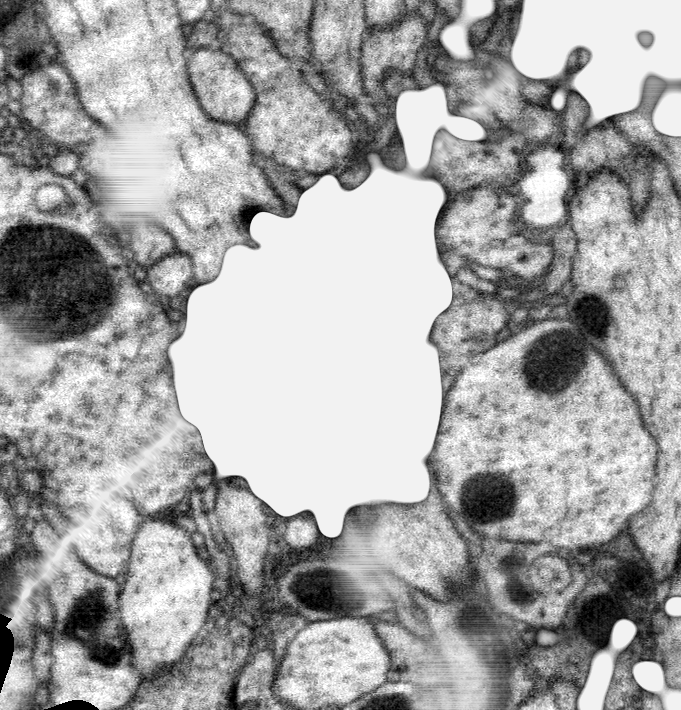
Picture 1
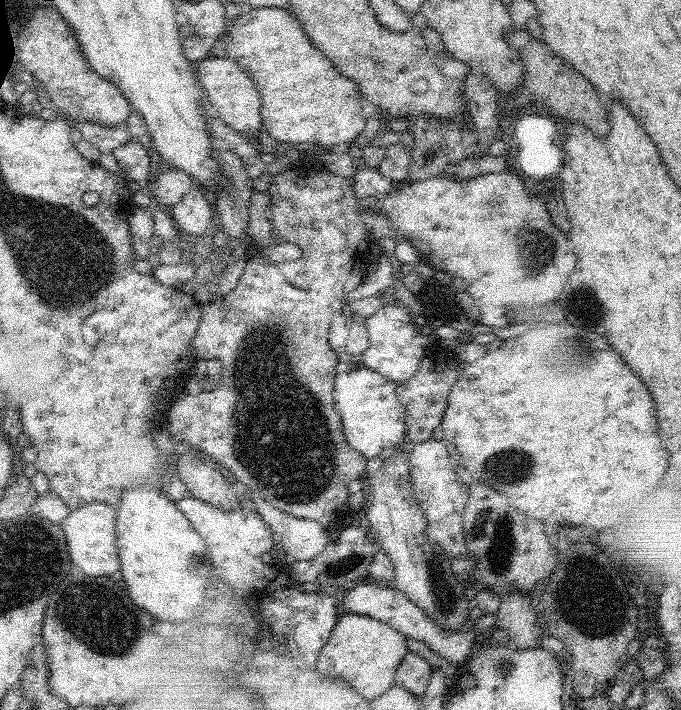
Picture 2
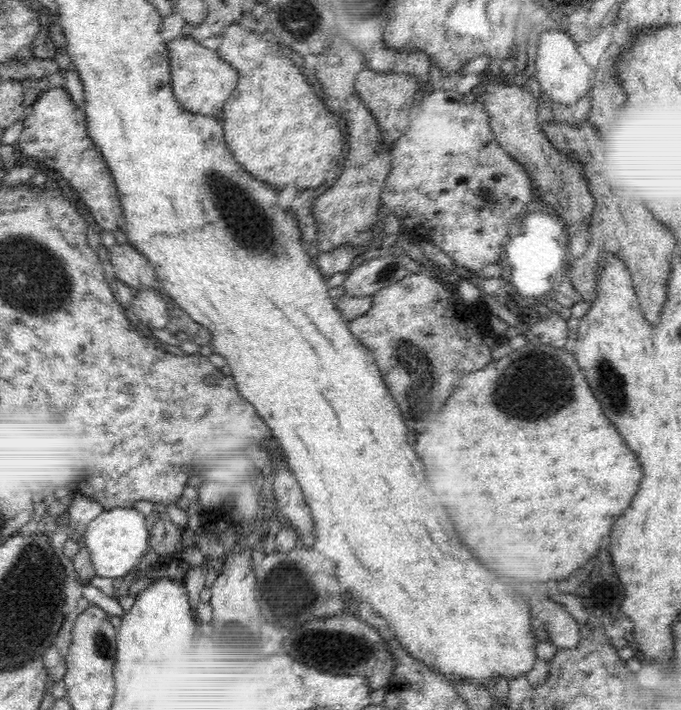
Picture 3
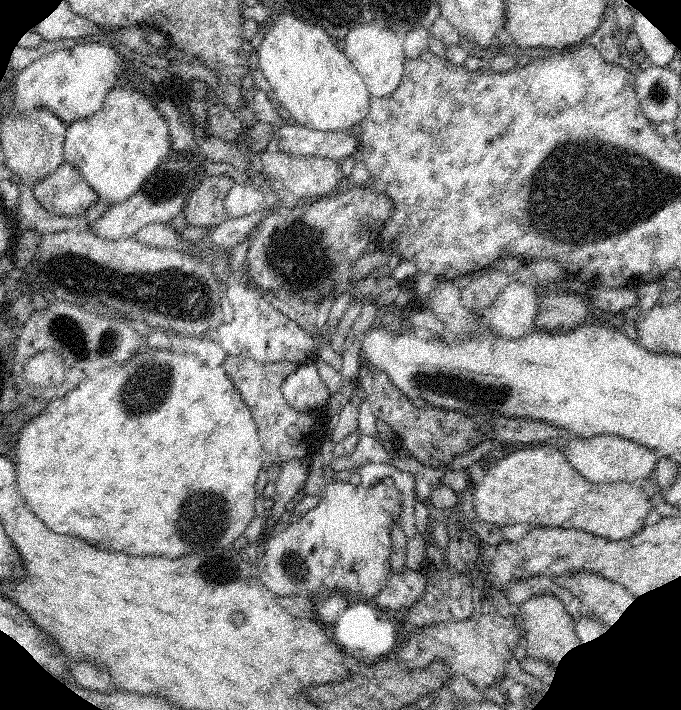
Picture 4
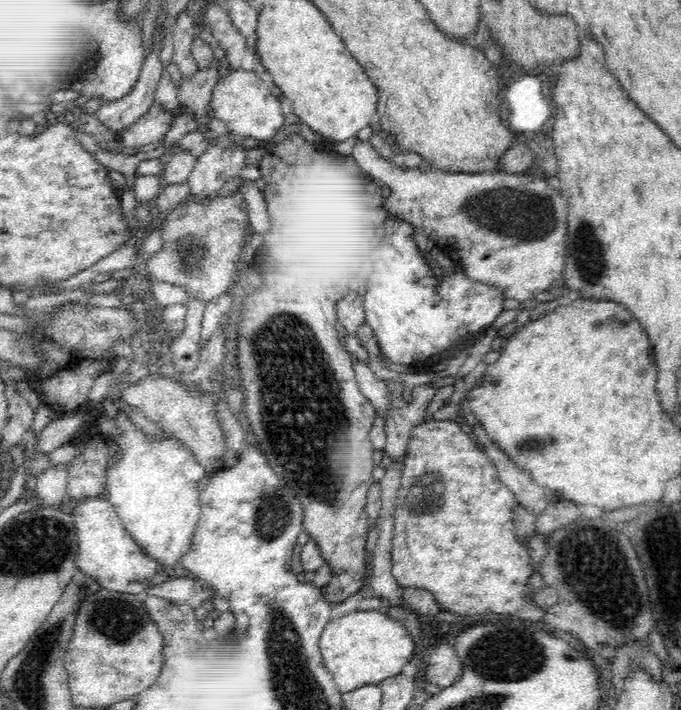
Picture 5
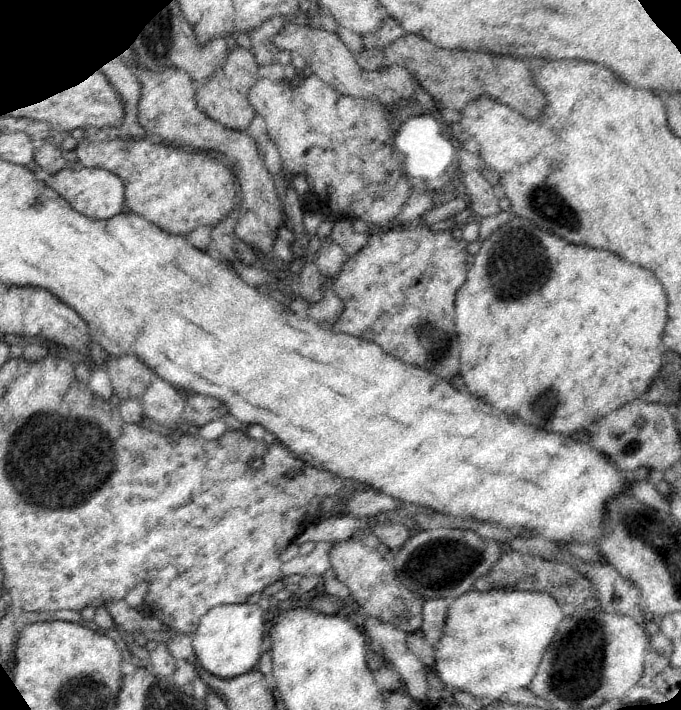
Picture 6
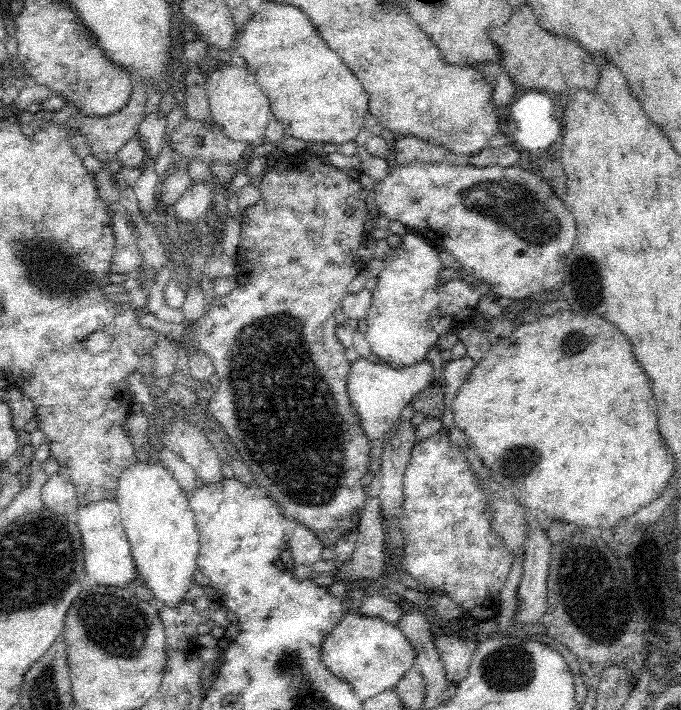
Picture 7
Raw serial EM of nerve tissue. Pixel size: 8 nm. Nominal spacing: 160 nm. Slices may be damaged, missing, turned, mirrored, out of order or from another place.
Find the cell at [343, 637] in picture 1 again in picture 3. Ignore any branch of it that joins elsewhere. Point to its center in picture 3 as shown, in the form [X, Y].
[277, 692]

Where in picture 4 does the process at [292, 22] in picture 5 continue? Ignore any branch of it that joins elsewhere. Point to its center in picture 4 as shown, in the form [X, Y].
[534, 487]

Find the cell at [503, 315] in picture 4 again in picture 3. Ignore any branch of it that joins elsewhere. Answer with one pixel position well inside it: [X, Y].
[150, 308]

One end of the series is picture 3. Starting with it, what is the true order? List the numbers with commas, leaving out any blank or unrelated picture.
3, 6, 1, 4, 2, 7, 5

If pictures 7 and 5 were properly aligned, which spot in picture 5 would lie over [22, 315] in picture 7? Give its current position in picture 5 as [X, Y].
[17, 310]

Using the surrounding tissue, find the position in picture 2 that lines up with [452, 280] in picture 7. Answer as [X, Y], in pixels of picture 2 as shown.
[451, 292]

